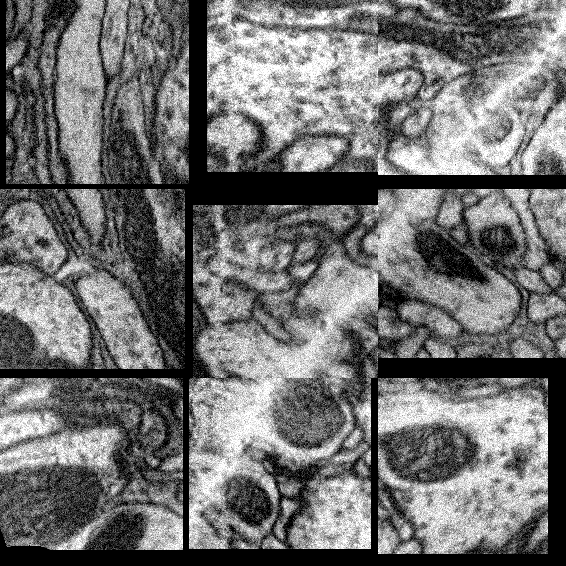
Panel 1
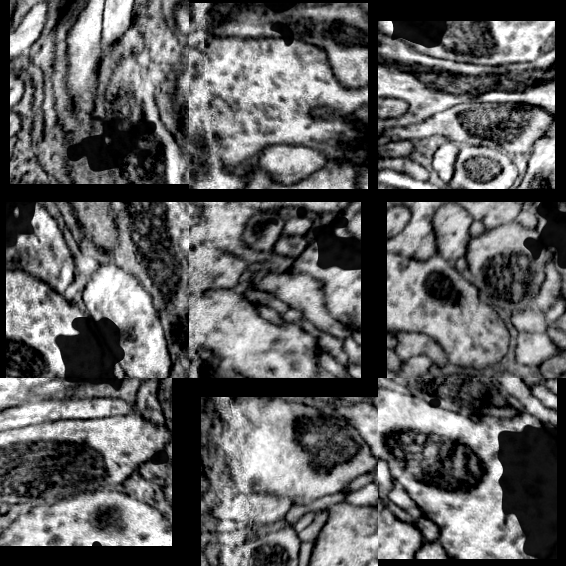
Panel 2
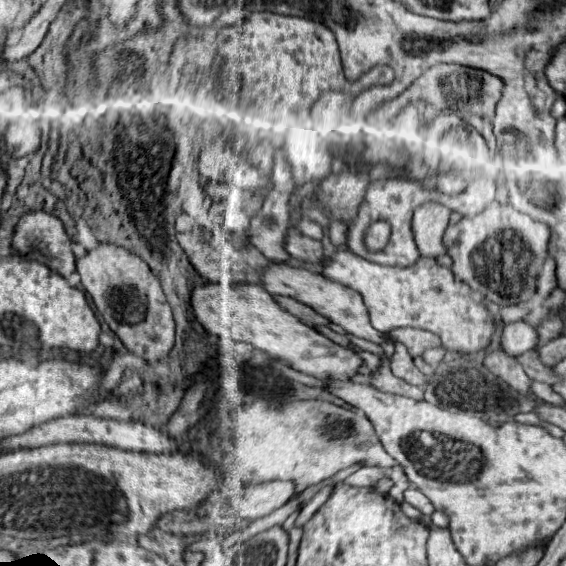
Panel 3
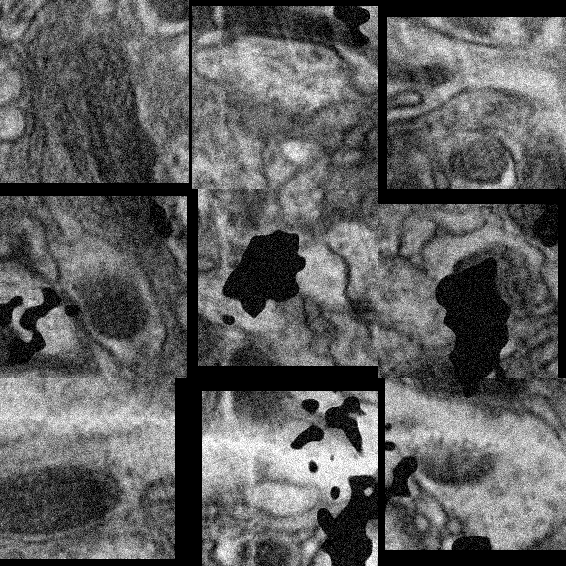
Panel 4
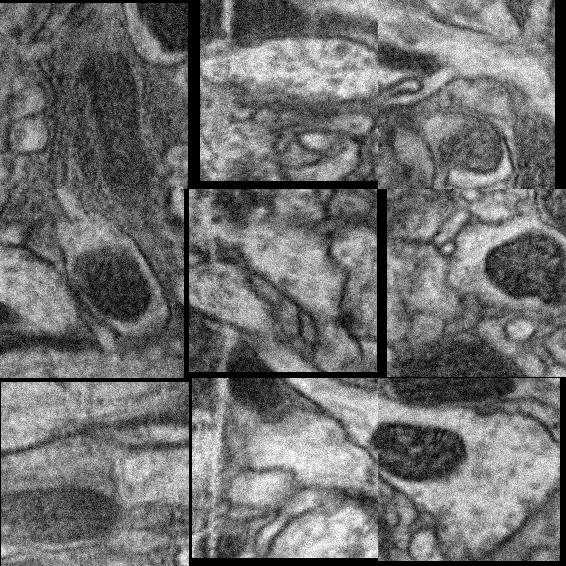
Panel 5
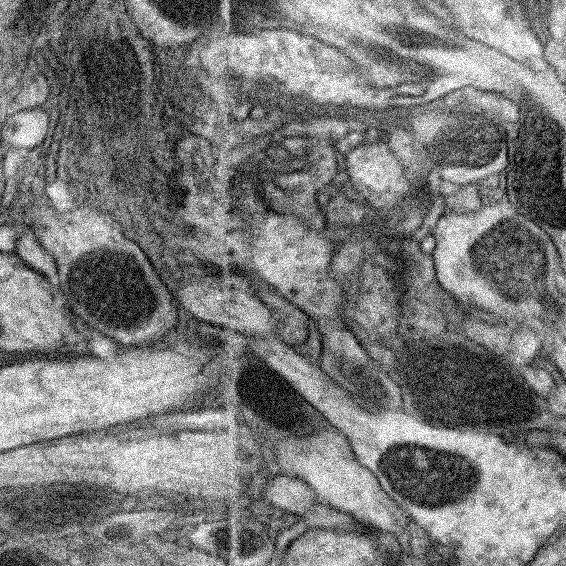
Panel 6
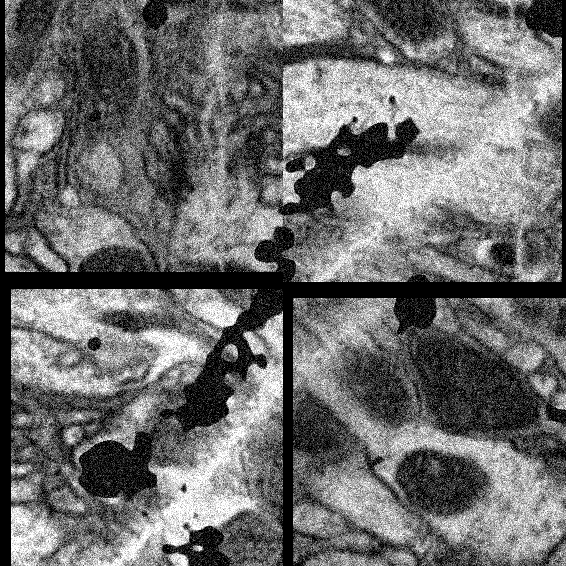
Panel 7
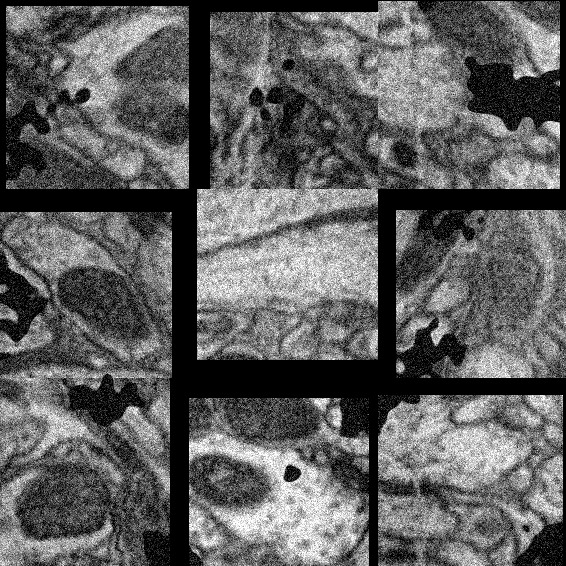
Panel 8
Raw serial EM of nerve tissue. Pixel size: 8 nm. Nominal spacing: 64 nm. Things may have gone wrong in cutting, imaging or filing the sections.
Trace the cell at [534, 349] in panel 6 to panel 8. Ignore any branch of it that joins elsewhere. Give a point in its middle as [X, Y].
[127, 164]

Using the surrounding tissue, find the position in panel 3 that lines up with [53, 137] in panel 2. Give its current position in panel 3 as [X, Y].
[58, 158]

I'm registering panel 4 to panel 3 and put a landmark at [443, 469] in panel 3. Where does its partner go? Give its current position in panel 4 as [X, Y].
[455, 467]

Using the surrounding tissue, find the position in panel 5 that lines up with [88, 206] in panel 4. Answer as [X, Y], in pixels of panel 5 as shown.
[94, 199]

